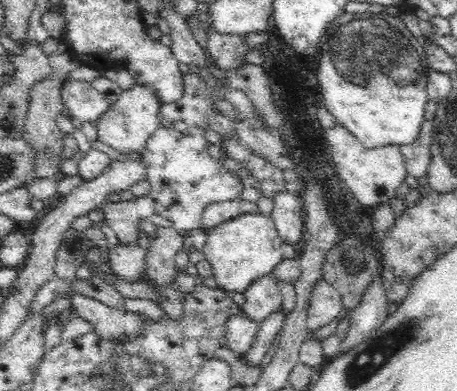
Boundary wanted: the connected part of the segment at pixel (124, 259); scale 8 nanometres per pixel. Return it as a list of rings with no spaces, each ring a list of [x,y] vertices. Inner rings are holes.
[[[117,245],[108,252],[108,261],[115,275],[129,283],[141,282],[146,274],[146,251],[135,245]]]

